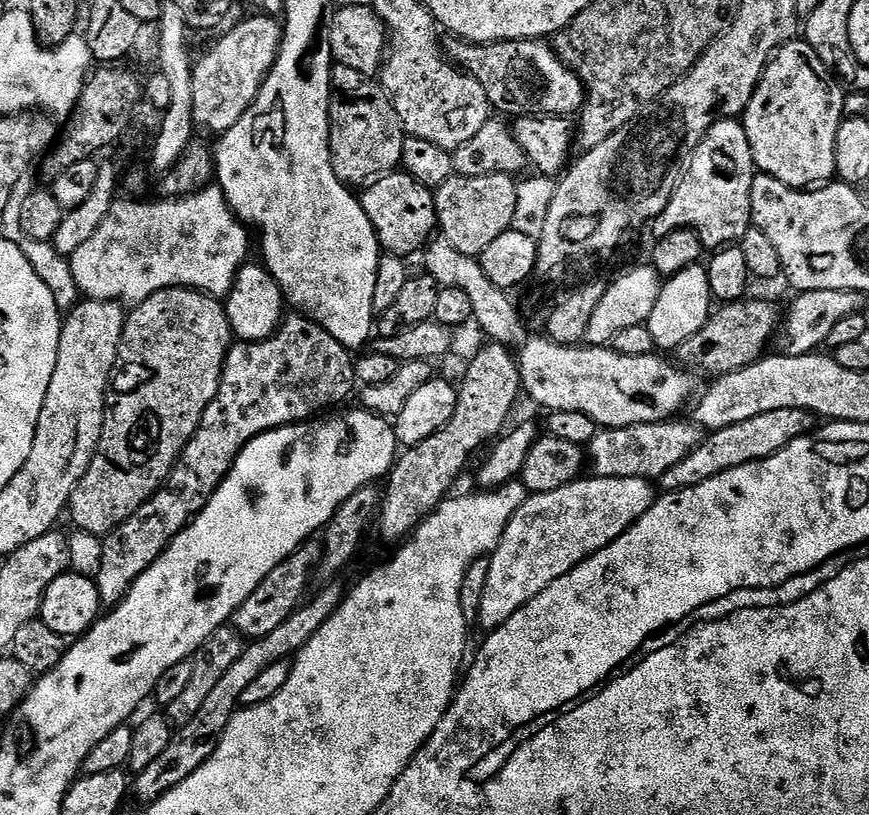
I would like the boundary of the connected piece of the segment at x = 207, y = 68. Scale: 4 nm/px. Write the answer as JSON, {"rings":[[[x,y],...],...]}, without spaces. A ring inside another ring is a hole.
{"rings":[[[259,14],[236,24],[204,57],[197,59],[193,70],[194,106],[193,118],[202,129],[209,128],[215,134],[223,134],[230,130],[250,110],[254,98],[258,98],[258,90],[263,86],[265,78],[276,64],[280,53],[280,43],[284,37],[281,21],[275,15]]]}

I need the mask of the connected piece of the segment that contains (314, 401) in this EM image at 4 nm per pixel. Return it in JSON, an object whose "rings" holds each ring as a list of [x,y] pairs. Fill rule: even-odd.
{"rings":[[[285,315],[280,329],[265,340],[249,340],[233,343],[228,349],[228,358],[224,363],[224,377],[218,386],[218,394],[214,394],[214,402],[206,406],[206,414],[202,414],[202,422],[190,438],[190,442],[182,450],[180,460],[172,467],[164,487],[156,495],[151,496],[126,522],[115,532],[103,537],[101,569],[95,576],[100,603],[104,606],[115,606],[126,598],[126,594],[134,586],[134,582],[168,549],[168,543],[187,528],[196,516],[210,502],[210,498],[218,490],[218,486],[228,477],[237,456],[254,438],[272,432],[275,428],[286,428],[289,424],[311,421],[319,417],[327,404],[340,404],[357,387],[356,366],[354,356],[349,349],[338,342],[338,338],[330,335],[321,324],[315,324],[307,315]]]}

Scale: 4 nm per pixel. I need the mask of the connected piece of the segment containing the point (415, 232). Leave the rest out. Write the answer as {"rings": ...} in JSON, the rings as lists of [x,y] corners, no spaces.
{"rings":[[[403,170],[388,172],[372,181],[359,193],[358,199],[364,208],[366,218],[376,231],[381,249],[385,253],[411,257],[411,252],[419,253],[433,239],[438,228],[436,218],[436,198],[433,189],[418,182]]]}

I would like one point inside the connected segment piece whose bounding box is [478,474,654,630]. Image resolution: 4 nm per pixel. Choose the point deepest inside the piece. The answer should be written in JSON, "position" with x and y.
{"position":[553,532]}

